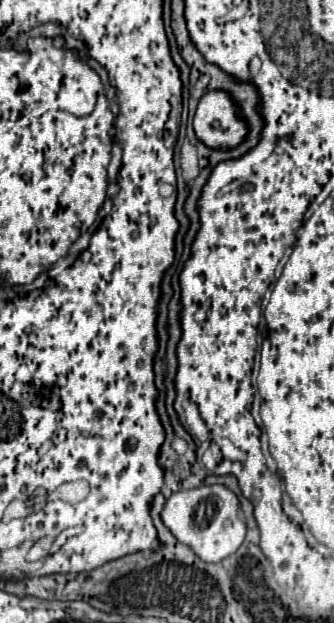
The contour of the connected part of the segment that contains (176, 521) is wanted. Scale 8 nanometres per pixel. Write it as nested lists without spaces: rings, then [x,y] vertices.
[[[214,484],[172,494],[162,510],[162,520],[172,530],[172,534],[180,542],[192,546],[192,550],[204,562],[220,562],[234,554],[244,542],[246,524],[244,520],[238,518],[238,512],[240,512],[238,496],[222,484]]]

